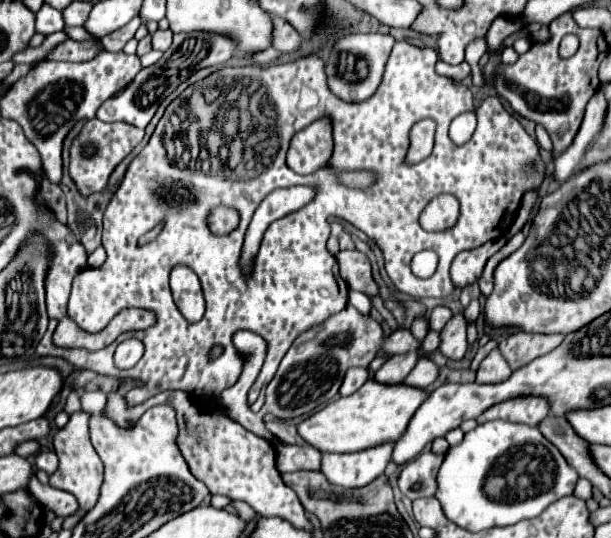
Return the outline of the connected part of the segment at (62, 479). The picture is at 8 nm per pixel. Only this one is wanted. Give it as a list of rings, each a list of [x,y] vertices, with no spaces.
[[[77,411],[69,417],[69,423],[55,435],[53,445],[55,445],[55,453],[59,457],[59,469],[51,475],[51,481],[49,481],[51,487],[73,493],[83,511],[89,511],[95,507],[95,503],[99,499],[99,489],[103,483],[103,465],[101,465],[97,451],[93,449],[93,445],[89,441],[87,421],[89,421],[89,415],[85,411]]]

